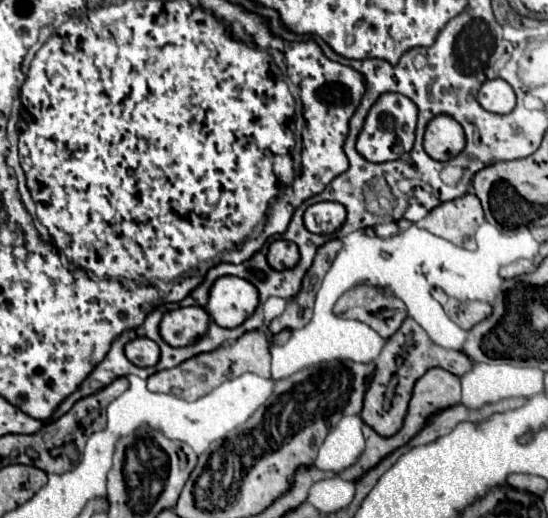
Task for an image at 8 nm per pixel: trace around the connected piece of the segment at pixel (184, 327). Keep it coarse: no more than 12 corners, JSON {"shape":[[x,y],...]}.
{"shape":[[200,306],[166,312],[160,334],[180,348],[200,340],[210,326]]}

